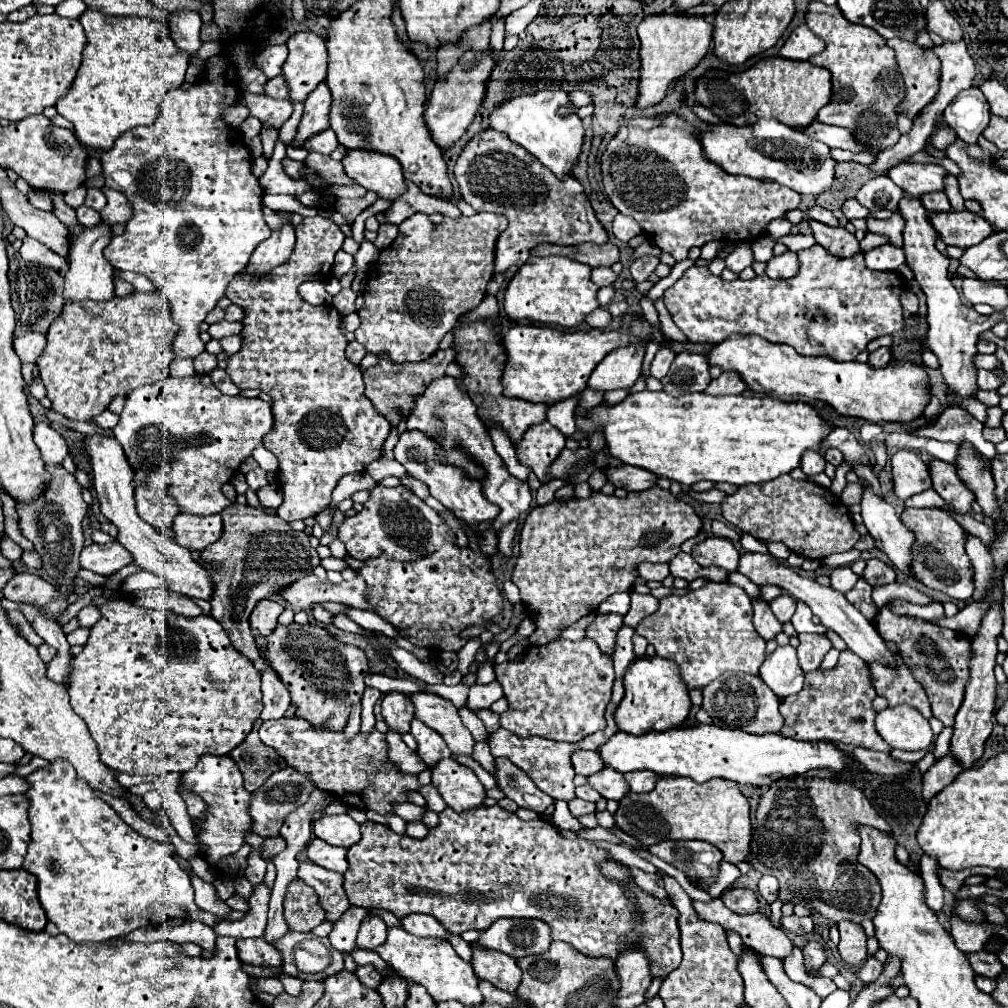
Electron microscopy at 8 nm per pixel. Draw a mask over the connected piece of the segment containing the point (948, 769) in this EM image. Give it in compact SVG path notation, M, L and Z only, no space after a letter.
M946 755L944 759L936 761L930 771L924 773L924 781L922 781L922 797L928 803L936 793L940 793L946 785L950 785L956 775L960 773L960 765L954 761L952 755Z

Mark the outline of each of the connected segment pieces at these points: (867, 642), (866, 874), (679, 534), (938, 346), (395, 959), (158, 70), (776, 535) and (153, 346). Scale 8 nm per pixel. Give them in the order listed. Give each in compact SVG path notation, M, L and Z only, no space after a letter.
M744 553L744 555L740 555L738 571L742 575L746 575L756 585L778 585L780 589L784 589L786 593L790 593L794 599L804 601L812 609L812 613L816 617L820 617L822 625L826 625L828 629L836 631L846 641L848 649L852 653L856 653L860 659L864 659L864 661L882 661L886 665L894 665L894 655L888 651L886 641L876 633L874 625L852 603L848 603L846 597L842 593L838 593L836 589L822 587L814 579L798 575L792 567L782 565L770 553L766 553L766 555L762 555L762 553Z
M808 771L802 777L780 779L764 791L756 811L756 819L758 829L756 837L750 843L752 853L748 861L752 861L754 869L758 869L762 875L774 875L780 881L778 899L790 901L794 905L802 903L806 907L812 907L834 923L842 919L862 923L862 919L872 919L876 915L876 909L880 905L880 887L876 887L876 877L872 877L872 873L856 861L860 849L858 827L870 825L890 835L892 829L874 811L860 789L848 783L838 783L830 771Z
M660 487L628 493L624 499L616 495L592 493L588 499L574 497L532 509L522 527L520 557L512 573L512 581L520 589L522 605L530 619L536 623L536 631L530 635L532 645L546 645L550 641L556 641L562 627L576 623L588 613L594 613L598 605L612 593L630 591L638 577L636 565L644 561L670 563L672 557L680 553L680 545L696 537L700 533L700 527L702 519L696 515L696 511Z
M904 193L904 197L900 199L898 213L904 217L904 233L902 235L904 235L906 263L914 271L914 279L918 281L920 289L928 297L928 325L930 325L930 329L928 329L926 345L940 361L940 371L944 375L948 393L958 395L960 399L972 399L978 393L976 367L974 367L974 357L978 353L976 339L980 333L992 329L992 325L998 323L1000 319L996 319L996 313L992 313L990 317L984 317L960 301L960 295L948 277L950 259L936 249L938 233L932 227L932 223L928 223L928 211L924 209L924 205L920 205L920 197L912 197L912 195Z
M390 927L386 943L380 945L376 953L394 969L396 975L426 987L426 991L434 997L434 1001L456 999L466 1005L478 1005L484 999L478 989L478 979L474 975L472 965L462 961L452 949L452 945L446 941L416 937L412 933L406 933L400 927Z
M86 9L78 19L86 31L86 49L82 55L82 65L70 87L68 97L62 97L56 105L58 113L74 125L78 141L86 149L110 149L114 141L128 129L138 125L152 125L158 113L158 105L170 89L176 89L184 83L188 69L188 55L182 49L176 49L170 29L164 27L164 21L152 21L142 17L108 17L100 11Z
M780 475L776 481L738 487L736 493L722 501L722 517L758 541L780 541L790 551L806 559L824 559L832 553L854 549L860 533L856 531L846 505L826 487L808 479L796 481L790 475Z
M154 289L152 293L136 293L132 291L130 295L126 297L112 297L112 301L74 301L72 305L64 305L60 317L50 325L48 329L48 345L46 349L42 351L42 355L38 357L36 365L38 365L38 373L40 373L40 379L46 387L46 397L52 401L52 409L60 415L64 415L66 419L72 419L72 421L92 421L96 415L100 415L102 411L108 409L108 405L112 403L114 397L118 395L128 395L132 389L140 387L140 385L152 385L156 381L162 381L166 379L170 373L170 363L174 361L174 353L172 353L172 341L176 339L176 333L178 333L178 325L172 321L172 315L170 315L170 309L168 309L168 301L164 301L164 293L160 293L160 289Z

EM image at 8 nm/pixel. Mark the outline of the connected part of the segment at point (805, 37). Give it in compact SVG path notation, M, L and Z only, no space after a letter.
M806 25L796 27L786 43L780 49L780 57L792 59L792 61L808 61L810 57L824 51L824 41L814 35Z

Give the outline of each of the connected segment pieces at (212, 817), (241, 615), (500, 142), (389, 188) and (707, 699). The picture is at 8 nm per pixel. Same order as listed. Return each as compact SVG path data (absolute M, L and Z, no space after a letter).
M228 755L202 757L192 771L186 771L182 775L182 783L186 789L198 793L208 803L206 819L200 823L194 823L198 841L208 847L204 853L206 861L214 865L216 861L236 853L244 845L244 835L246 831L250 831L250 823L252 823L252 819L248 817L248 805L250 805L252 795L244 789L242 775L236 763Z
M238 503L230 505L220 515L224 519L222 537L202 551L202 559L212 563L212 569L208 569L214 577L214 595L210 601L212 617L230 635L234 647L242 655L250 657L256 669L262 673L264 661L256 651L248 617L258 601L274 595L284 585L312 573L312 569L320 563L320 557L310 545L306 533L294 531L276 515L266 515L264 511Z
M484 129L474 135L462 149L454 177L460 185L462 199L476 211L500 213L508 219L506 231L498 237L496 245L496 271L508 271L512 265L524 265L530 251L540 243L552 245L580 245L580 243L606 243L608 235L596 219L584 187L572 177L562 181L532 157L524 147L508 141L506 133Z
M356 149L346 153L342 165L354 183L374 191L380 199L394 201L408 189L398 161L390 155Z
M724 673L716 681L706 685L702 693L704 693L702 709L708 711L714 723L720 727L734 727L746 733L780 733L784 725L784 719L778 711L780 699L756 675Z

